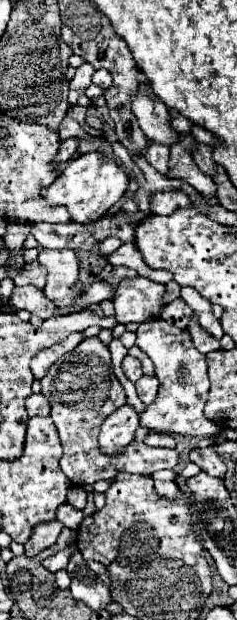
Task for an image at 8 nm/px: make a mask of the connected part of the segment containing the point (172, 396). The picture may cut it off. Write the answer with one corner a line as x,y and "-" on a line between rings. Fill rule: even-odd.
149,320
139,324
137,342
135,342
155,364
155,374
159,378
157,400
147,406
141,414
141,422
155,432
181,434
181,436
213,436
221,432
221,426
205,418
203,406
209,396
209,378
205,356
193,346
191,334
179,330
165,320

